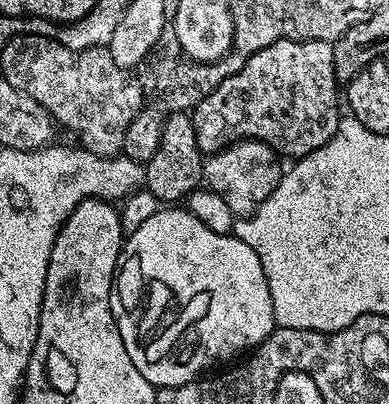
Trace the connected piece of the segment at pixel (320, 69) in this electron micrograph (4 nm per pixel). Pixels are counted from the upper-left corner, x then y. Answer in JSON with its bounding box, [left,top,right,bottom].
[190,39,341,157]

